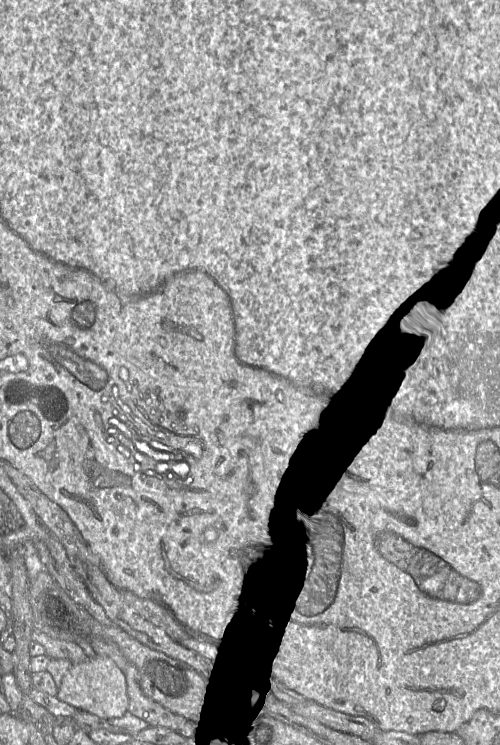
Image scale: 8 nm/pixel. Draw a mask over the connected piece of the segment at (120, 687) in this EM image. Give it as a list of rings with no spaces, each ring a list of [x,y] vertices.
[[[98,654],[72,665],[64,675],[56,697],[78,710],[90,712],[107,720],[122,717],[129,707],[124,673],[111,658]]]

